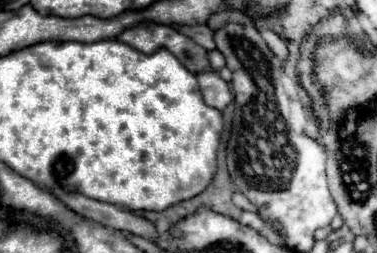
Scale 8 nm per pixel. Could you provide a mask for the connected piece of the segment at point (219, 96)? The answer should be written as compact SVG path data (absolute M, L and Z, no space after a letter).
M203 73L203 77L197 77L199 79L199 87L201 87L201 93L203 93L203 99L209 107L213 109L219 109L223 111L231 101L231 89L229 85L219 77L219 73Z

